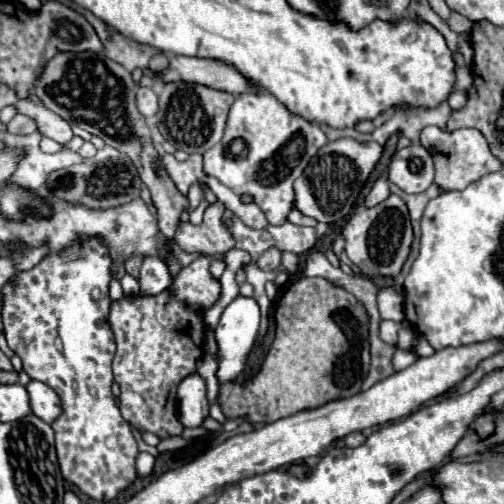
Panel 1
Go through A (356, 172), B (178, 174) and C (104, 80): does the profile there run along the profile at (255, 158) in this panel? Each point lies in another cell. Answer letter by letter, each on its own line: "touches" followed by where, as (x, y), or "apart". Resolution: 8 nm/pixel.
A: touches (303, 171)
B: touches (202, 166)
C: apart

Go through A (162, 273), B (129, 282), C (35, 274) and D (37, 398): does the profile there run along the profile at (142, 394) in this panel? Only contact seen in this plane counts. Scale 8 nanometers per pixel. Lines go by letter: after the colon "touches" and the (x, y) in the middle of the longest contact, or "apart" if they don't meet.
A: touches (158, 292)
B: touches (132, 296)
C: touches (114, 341)
D: apart

